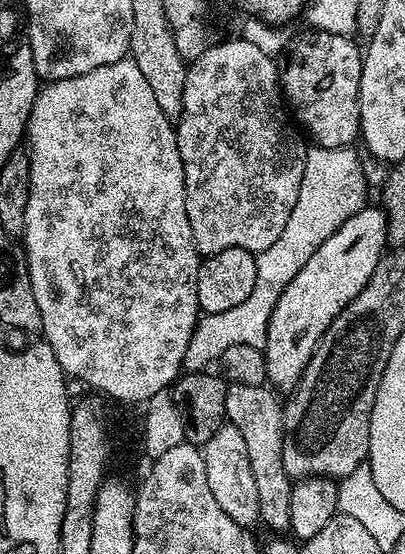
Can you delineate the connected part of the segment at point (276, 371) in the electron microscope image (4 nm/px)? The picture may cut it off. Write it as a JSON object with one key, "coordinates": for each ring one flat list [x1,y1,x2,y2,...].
{"coordinates":[[366,205,331,234,310,255,306,265,298,269,290,285,282,289,268,322,266,345,262,348,267,382,277,392,291,393,296,388,318,341,326,329,330,329,334,317,362,293,366,281,370,281,370,273,374,273,384,258,389,246,388,218,379,206,372,206]]}

